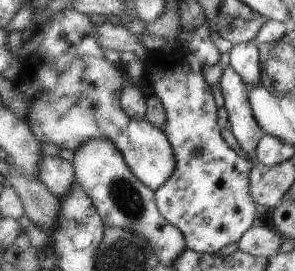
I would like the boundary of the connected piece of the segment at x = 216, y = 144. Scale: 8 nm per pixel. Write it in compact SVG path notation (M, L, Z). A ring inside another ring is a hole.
M202 23L193 29L187 29L186 27L182 27L180 30L180 36L174 40L174 44L176 44L176 48L172 49L170 54L166 54L165 51L150 51L148 58L144 60L144 62L148 61L148 64L158 64L158 60L164 60L164 62L172 62L172 64L168 64L172 70L148 70L150 74L144 76L146 78L147 86L152 87L152 92L156 95L162 106L164 107L166 113L166 128L164 128L165 135L168 137L170 141L171 147L173 148L173 153L175 156L175 169L174 172L170 175L170 178L155 192L155 203L160 211L160 214L166 219L166 222L175 226L183 235L186 246L188 249L195 250L197 253L208 253L214 254L214 252L218 252L221 248L224 248L227 244L232 244L233 242L238 242L240 237L252 226L257 223L256 216L256 203L252 198L250 192L250 173L252 167L255 162L252 162L248 159L240 157L236 152L224 141L222 137L222 131L220 127L218 127L218 120L216 117L216 112L218 112L218 108L216 107L216 103L214 102L214 97L212 95L211 86L206 83L204 79L204 68L206 66L214 66L214 64L220 65L220 50L214 45L212 40L210 39L210 29L207 23ZM196 150L200 150L202 154L195 156L194 152Z

